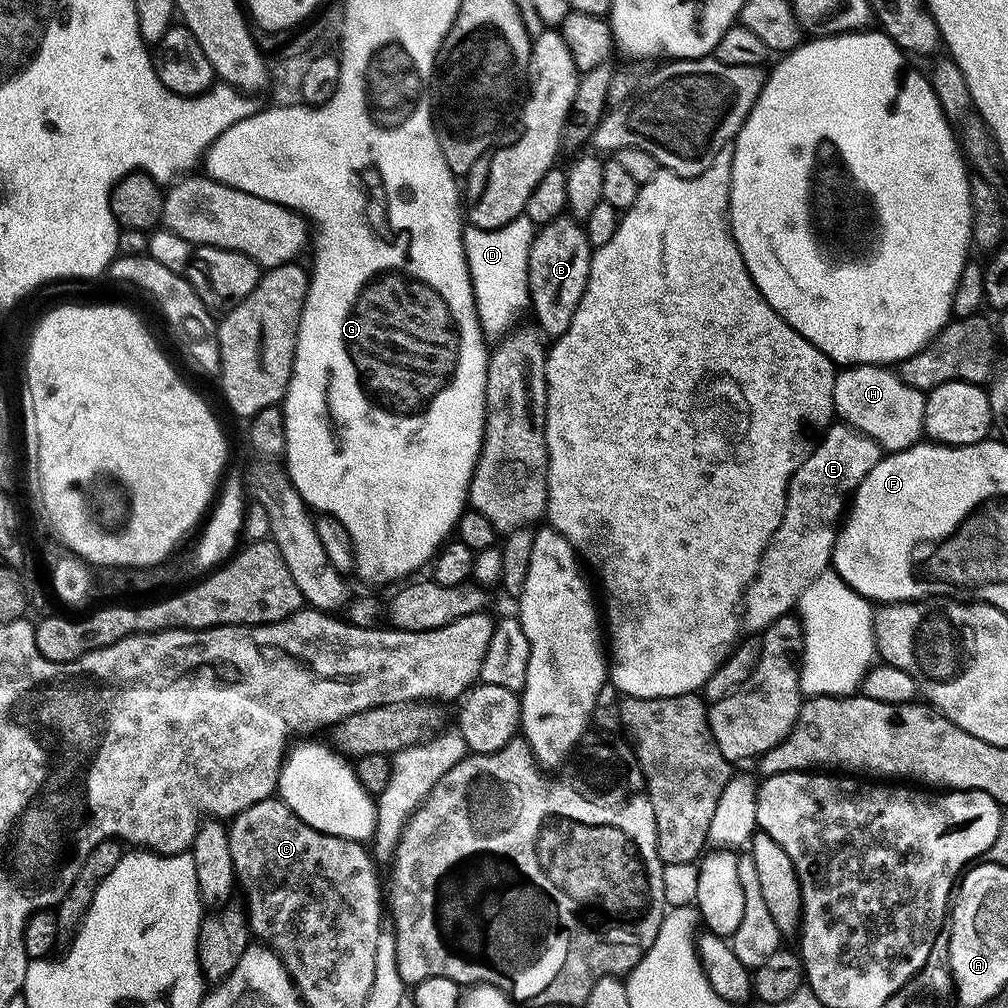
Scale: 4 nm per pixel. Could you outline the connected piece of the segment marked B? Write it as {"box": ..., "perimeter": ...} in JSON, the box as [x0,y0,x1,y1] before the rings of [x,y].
{"box":[528,214,593,338],"perimeter":[[[568,214],[535,229],[528,255],[528,299],[530,312],[536,315],[535,323],[545,337],[555,338],[570,330],[574,310],[586,290],[593,251],[583,223]]]}

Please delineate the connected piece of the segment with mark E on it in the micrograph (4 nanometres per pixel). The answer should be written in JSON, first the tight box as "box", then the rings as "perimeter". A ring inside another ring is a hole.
{"box":[742,422,882,633],"perimeter":[[[843,422],[829,424],[819,440],[792,476],[782,522],[760,559],[756,577],[744,591],[742,624],[752,631],[749,633],[763,633],[770,622],[789,615],[799,605],[802,590],[806,590],[818,574],[829,571],[838,525],[845,515],[846,505],[866,474],[870,474],[882,458],[880,445]]]}

